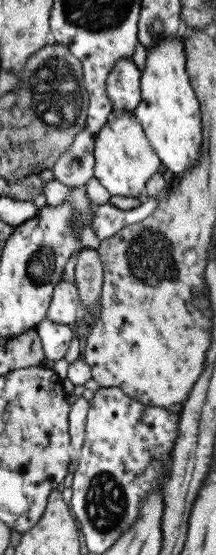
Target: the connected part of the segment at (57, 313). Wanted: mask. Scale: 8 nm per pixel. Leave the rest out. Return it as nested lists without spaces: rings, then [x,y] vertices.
[[[61,280],[55,285],[46,318],[59,324],[74,326],[80,306],[78,286],[74,282]]]

